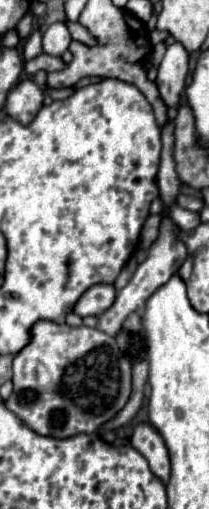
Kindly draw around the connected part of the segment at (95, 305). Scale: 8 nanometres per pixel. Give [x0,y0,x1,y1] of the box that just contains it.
[73,284,115,318]

